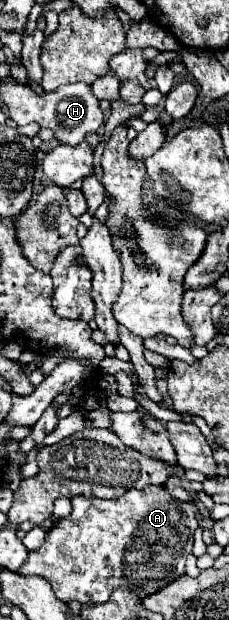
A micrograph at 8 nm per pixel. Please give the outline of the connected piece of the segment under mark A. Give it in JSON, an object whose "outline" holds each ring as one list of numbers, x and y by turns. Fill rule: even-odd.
{"outline":[[147,487,147,489,129,489,125,491,121,497,117,499,97,499,97,497,83,497,83,495,75,495,71,497,71,505,73,505,73,511,69,517,65,519,59,519,55,521,53,529,47,533,47,539,45,543,29,553,29,559,25,561,25,565,19,569,19,573,23,575,43,575,51,587,53,587,53,593,69,603,69,601,79,601,79,603,107,603,111,593,115,591,115,587,155,587,159,589,159,585,167,585,171,581,175,581,177,577,181,577,185,573,185,557,191,555,191,549,193,549,193,531,197,529,197,521,195,521,195,507,193,503,183,503,183,501,175,501,163,487]]}

